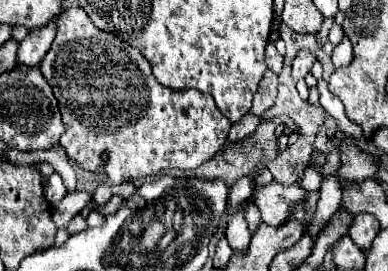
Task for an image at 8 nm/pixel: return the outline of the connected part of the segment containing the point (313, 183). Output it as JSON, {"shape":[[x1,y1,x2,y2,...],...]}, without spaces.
{"shape":[[315,155,313,157,313,163,305,169,299,185,305,187,307,191,309,189,319,189,321,187,321,181,323,181,323,177,321,177,321,165,323,163,325,163,325,155]]}

